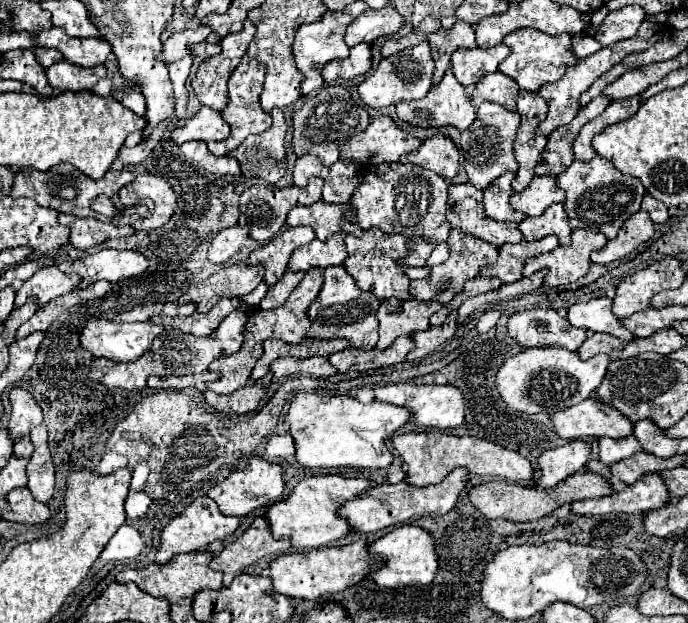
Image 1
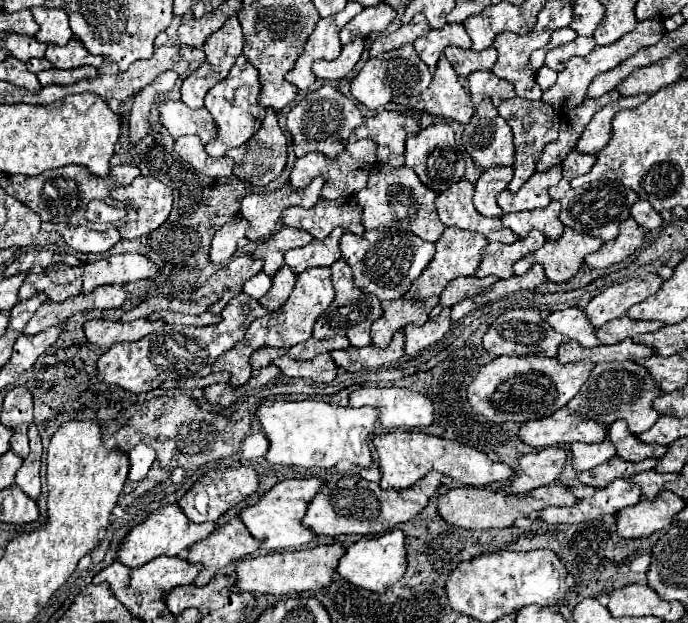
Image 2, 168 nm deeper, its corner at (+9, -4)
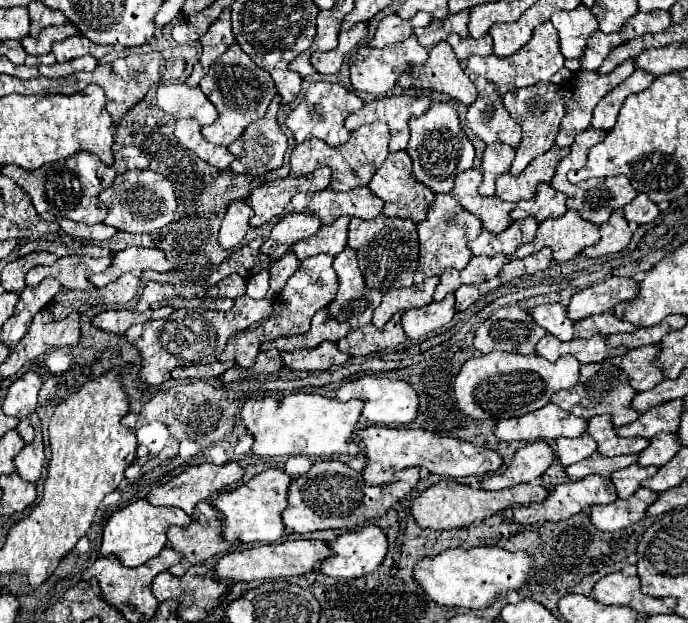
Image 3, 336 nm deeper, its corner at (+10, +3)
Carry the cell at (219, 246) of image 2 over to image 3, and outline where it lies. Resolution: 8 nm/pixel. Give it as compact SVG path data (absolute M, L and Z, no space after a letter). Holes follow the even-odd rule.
M238 200L238 202L232 202L228 206L228 212L226 212L224 220L222 220L220 236L218 236L218 242L220 242L220 246L224 250L234 248L246 236L250 218L252 218L252 210L250 210L248 202Z

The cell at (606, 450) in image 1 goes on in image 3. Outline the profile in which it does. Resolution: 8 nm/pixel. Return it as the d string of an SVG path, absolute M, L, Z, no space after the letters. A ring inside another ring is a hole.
M582 434L578 438L558 438L556 440L556 454L564 468L588 458L596 450L598 450L598 444L594 438L590 438L590 434Z

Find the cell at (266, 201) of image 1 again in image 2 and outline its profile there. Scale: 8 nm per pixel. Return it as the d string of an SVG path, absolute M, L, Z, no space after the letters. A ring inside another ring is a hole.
M315 177L309 187L305 189L293 189L291 185L283 185L281 189L275 189L271 193L259 193L259 195L247 195L241 203L241 217L249 221L247 239L251 241L263 241L269 239L275 231L283 209L301 205L301 207L313 207L321 197L323 177Z

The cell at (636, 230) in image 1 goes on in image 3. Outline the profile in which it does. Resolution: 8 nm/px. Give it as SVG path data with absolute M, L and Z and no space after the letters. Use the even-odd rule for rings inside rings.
M614 210L610 220L600 226L600 234L602 234L600 242L584 250L584 254L588 258L616 254L616 252L624 250L630 244L630 240L632 240L632 230L630 230L628 220L624 218L622 210Z

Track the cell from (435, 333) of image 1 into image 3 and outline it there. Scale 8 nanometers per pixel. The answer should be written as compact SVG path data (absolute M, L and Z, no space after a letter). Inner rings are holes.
M448 294L442 302L432 302L424 308L408 310L402 314L402 326L410 340L420 340L428 332L446 326L454 316L454 294Z

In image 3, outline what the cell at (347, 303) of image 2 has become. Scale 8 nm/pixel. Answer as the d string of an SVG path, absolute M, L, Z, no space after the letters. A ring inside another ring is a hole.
M344 248L334 258L334 270L338 274L340 288L336 298L328 304L330 318L334 318L336 322L348 322L352 330L368 326L382 294L378 290L366 288L354 250Z

